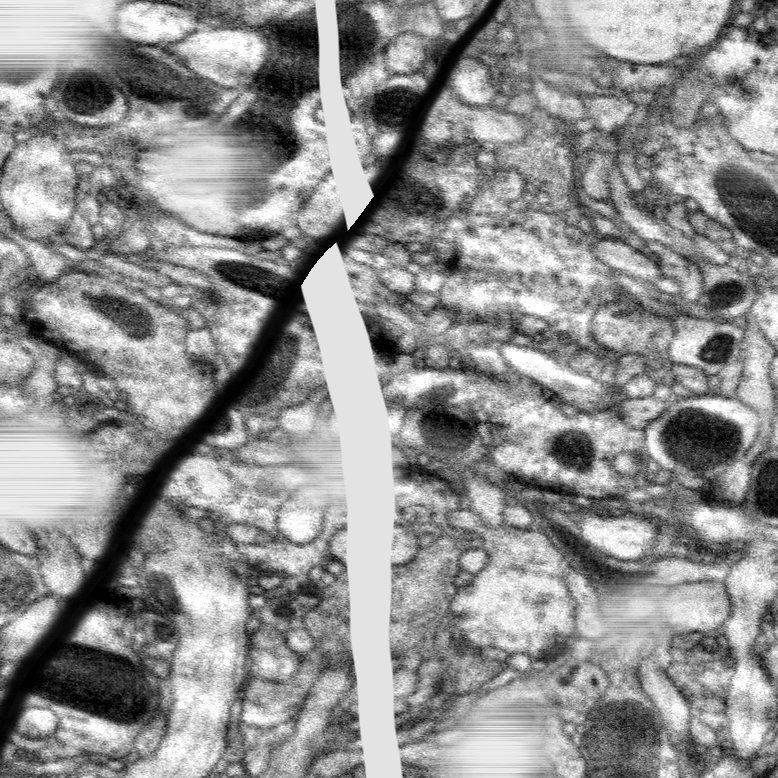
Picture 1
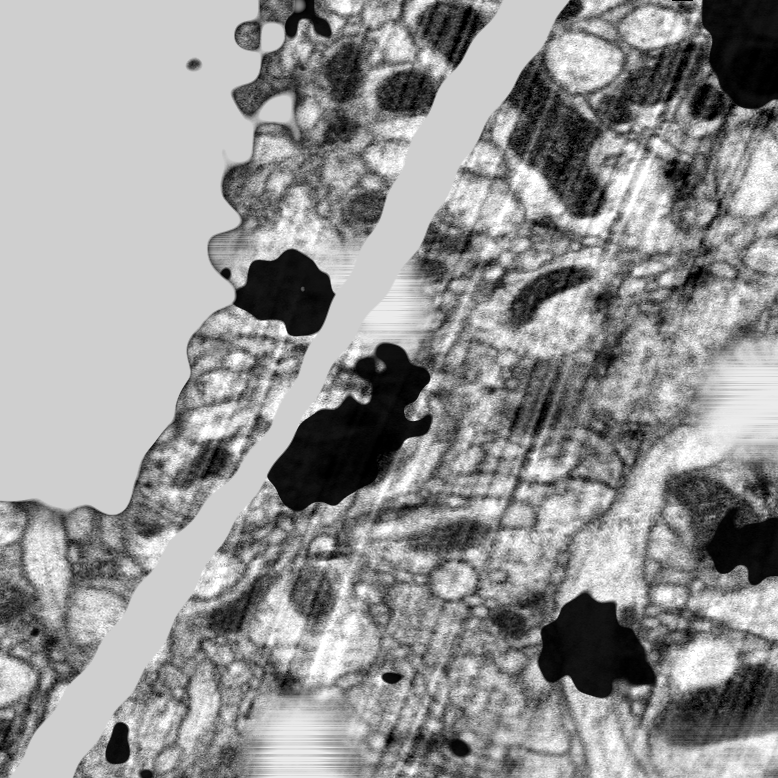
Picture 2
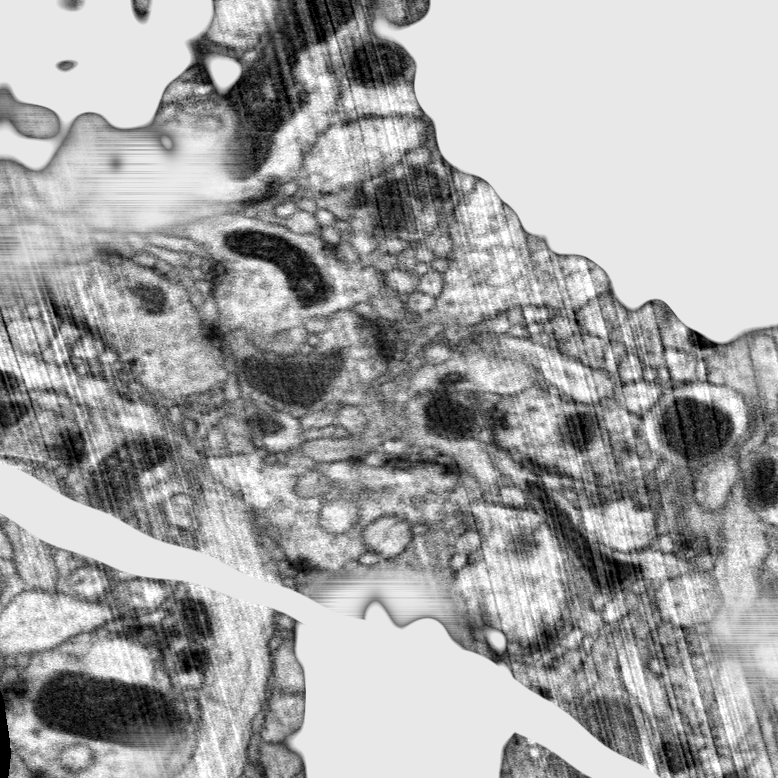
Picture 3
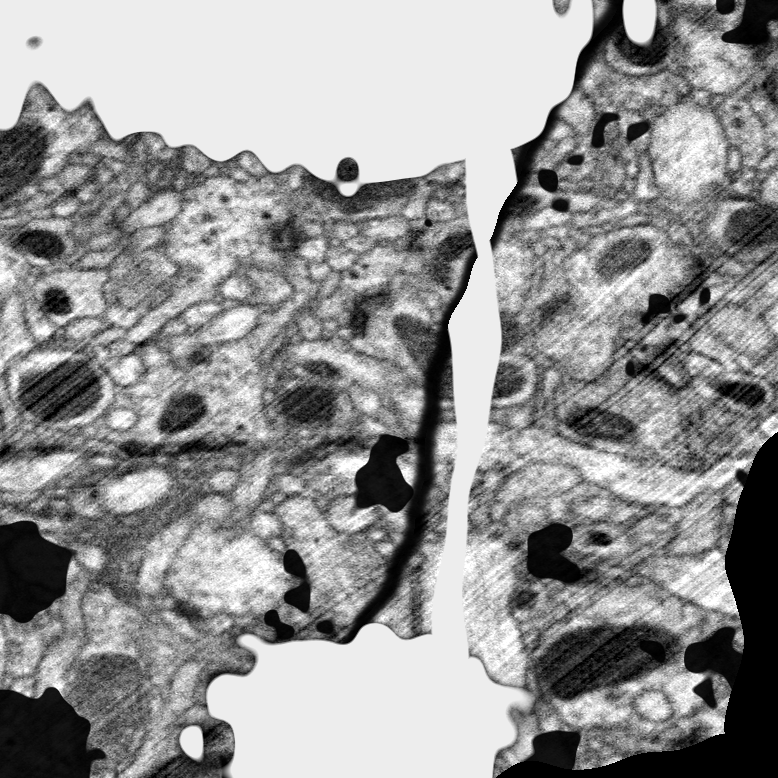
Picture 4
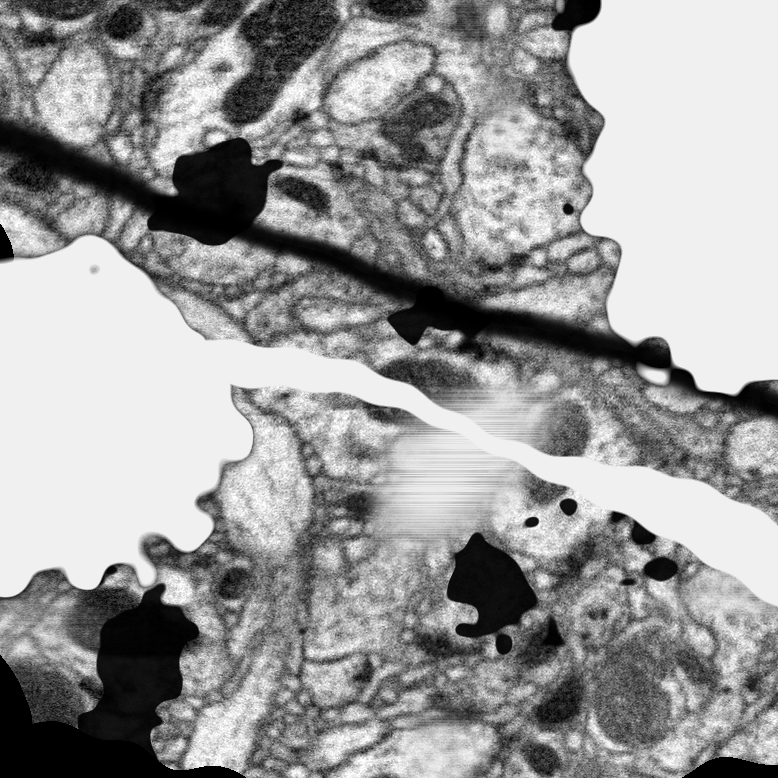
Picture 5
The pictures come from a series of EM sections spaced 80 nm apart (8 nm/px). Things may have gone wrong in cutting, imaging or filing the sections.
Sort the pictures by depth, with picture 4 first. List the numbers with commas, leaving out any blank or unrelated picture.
4, 1, 3, 2, 5

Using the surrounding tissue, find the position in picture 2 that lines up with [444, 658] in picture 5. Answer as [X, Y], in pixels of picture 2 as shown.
[428, 757]

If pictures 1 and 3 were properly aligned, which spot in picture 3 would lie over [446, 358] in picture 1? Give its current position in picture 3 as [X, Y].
[447, 352]

